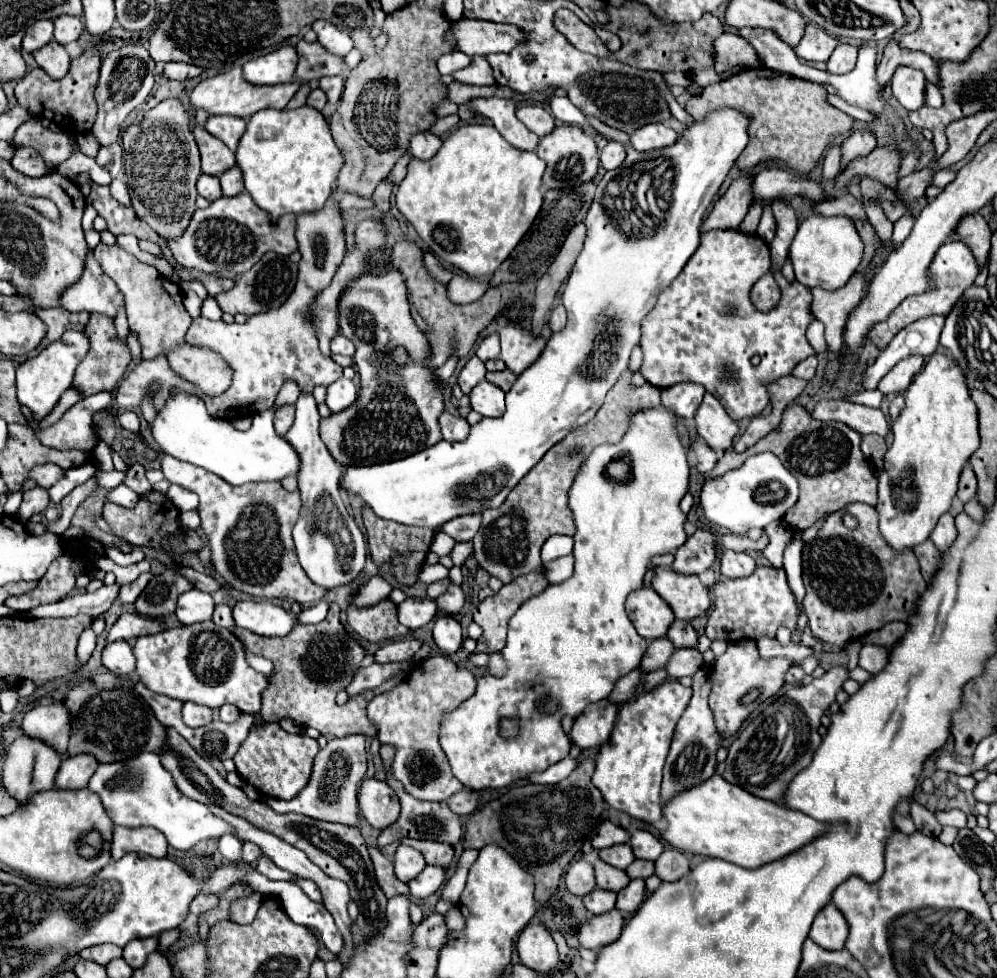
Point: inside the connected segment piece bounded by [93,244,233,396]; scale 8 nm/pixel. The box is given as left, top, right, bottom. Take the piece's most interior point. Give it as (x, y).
(160, 324)

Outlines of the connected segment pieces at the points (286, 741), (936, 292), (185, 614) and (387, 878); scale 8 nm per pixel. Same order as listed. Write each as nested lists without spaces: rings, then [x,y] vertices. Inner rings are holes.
[[[253,724],[249,736],[241,742],[237,756],[233,758],[235,768],[243,782],[255,786],[261,794],[281,800],[295,798],[309,782],[313,760],[319,752],[319,744],[303,734],[287,734],[279,724]]]
[[[945,242],[937,250],[937,256],[933,258],[933,262],[929,266],[929,274],[931,274],[931,280],[933,280],[935,288],[931,288],[929,292],[905,298],[899,304],[899,308],[893,310],[893,314],[887,320],[883,320],[879,324],[873,324],[873,328],[869,330],[869,340],[879,350],[885,350],[887,344],[893,340],[893,336],[899,330],[903,330],[905,326],[909,326],[911,322],[915,322],[919,318],[925,318],[925,316],[933,316],[933,314],[949,314],[949,310],[953,308],[953,304],[961,298],[963,290],[969,288],[975,282],[975,276],[979,274],[979,264],[977,264],[973,252],[963,242]]]
[[[193,588],[179,596],[175,614],[181,624],[197,624],[197,622],[211,620],[213,610],[215,610],[215,602],[213,602],[211,594]]]
[[[369,848],[369,854],[371,854],[371,860],[373,860],[373,864],[375,864],[377,882],[379,882],[381,890],[385,892],[385,896],[387,896],[387,898],[393,898],[393,896],[397,896],[397,894],[405,894],[405,896],[411,898],[407,884],[403,884],[401,880],[397,880],[395,872],[393,872],[393,862],[387,860],[377,848]]]

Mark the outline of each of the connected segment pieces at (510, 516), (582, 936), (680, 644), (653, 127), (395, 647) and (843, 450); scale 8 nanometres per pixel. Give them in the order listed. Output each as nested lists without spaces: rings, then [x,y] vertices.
[[[625,370],[617,384],[609,390],[605,404],[599,408],[597,416],[589,420],[589,424],[575,428],[557,444],[557,448],[549,450],[549,456],[513,488],[507,496],[505,504],[495,510],[483,512],[483,524],[473,538],[475,550],[473,556],[481,568],[485,568],[491,576],[497,576],[503,584],[513,582],[517,576],[525,572],[533,572],[541,568],[541,546],[553,534],[575,534],[573,512],[569,508],[569,488],[579,474],[581,464],[599,444],[615,444],[629,428],[629,412],[635,408],[657,408],[657,388],[651,384],[643,384],[641,388],[629,388],[629,370]]]
[[[617,910],[591,916],[579,930],[579,944],[589,950],[601,950],[605,944],[611,944],[621,936],[623,922],[621,912]]]
[[[675,620],[669,626],[667,638],[675,644],[675,648],[695,648],[697,646],[697,632],[693,630],[689,622],[683,622],[683,620]]]
[[[657,122],[657,124],[647,124],[631,134],[631,144],[635,150],[655,150],[655,148],[665,148],[669,144],[675,144],[677,134],[669,126]]]
[[[415,638],[387,642],[374,654],[374,661],[380,664],[406,661],[415,655],[421,644],[423,640],[415,640]]]
[[[791,404],[785,408],[781,426],[775,432],[763,436],[755,446],[747,448],[741,454],[725,450],[717,466],[709,474],[705,474],[705,478],[717,478],[729,470],[739,468],[749,456],[771,450],[799,482],[799,500],[783,516],[783,520],[791,530],[803,532],[825,514],[843,512],[853,502],[863,502],[869,506],[877,504],[877,476],[871,470],[871,462],[859,450],[859,444],[861,436],[849,426],[841,422],[817,422],[803,406]]]

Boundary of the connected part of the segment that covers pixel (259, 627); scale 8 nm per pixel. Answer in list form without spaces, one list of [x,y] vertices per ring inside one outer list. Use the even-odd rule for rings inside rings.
[[[269,600],[237,602],[233,618],[239,628],[251,630],[259,636],[287,636],[295,626],[291,612]]]

